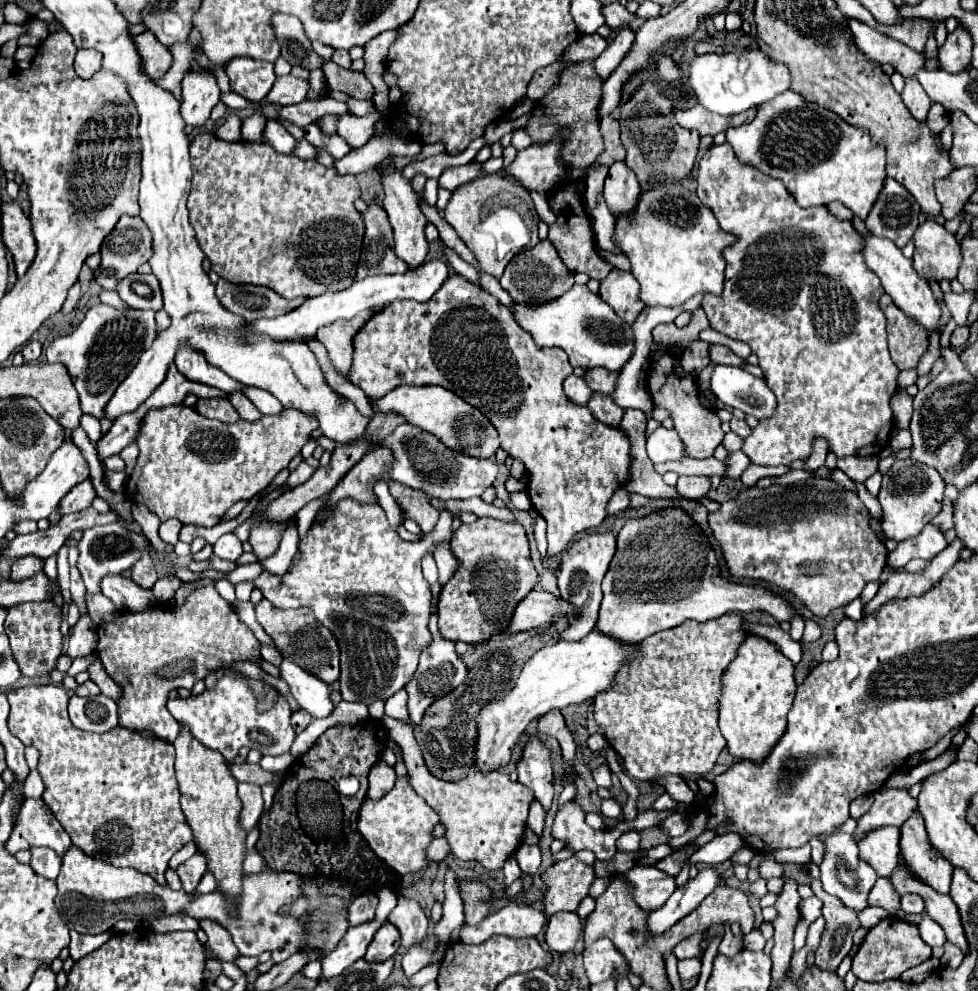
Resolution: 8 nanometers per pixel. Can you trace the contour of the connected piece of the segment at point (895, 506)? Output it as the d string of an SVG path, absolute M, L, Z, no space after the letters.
M897 460L887 474L883 474L883 484L877 494L877 500L883 508L883 520L881 528L887 538L901 542L913 536L919 536L925 524L929 524L937 512L941 510L941 500L943 500L943 488L945 482L939 478L937 470L921 464L917 460Z

